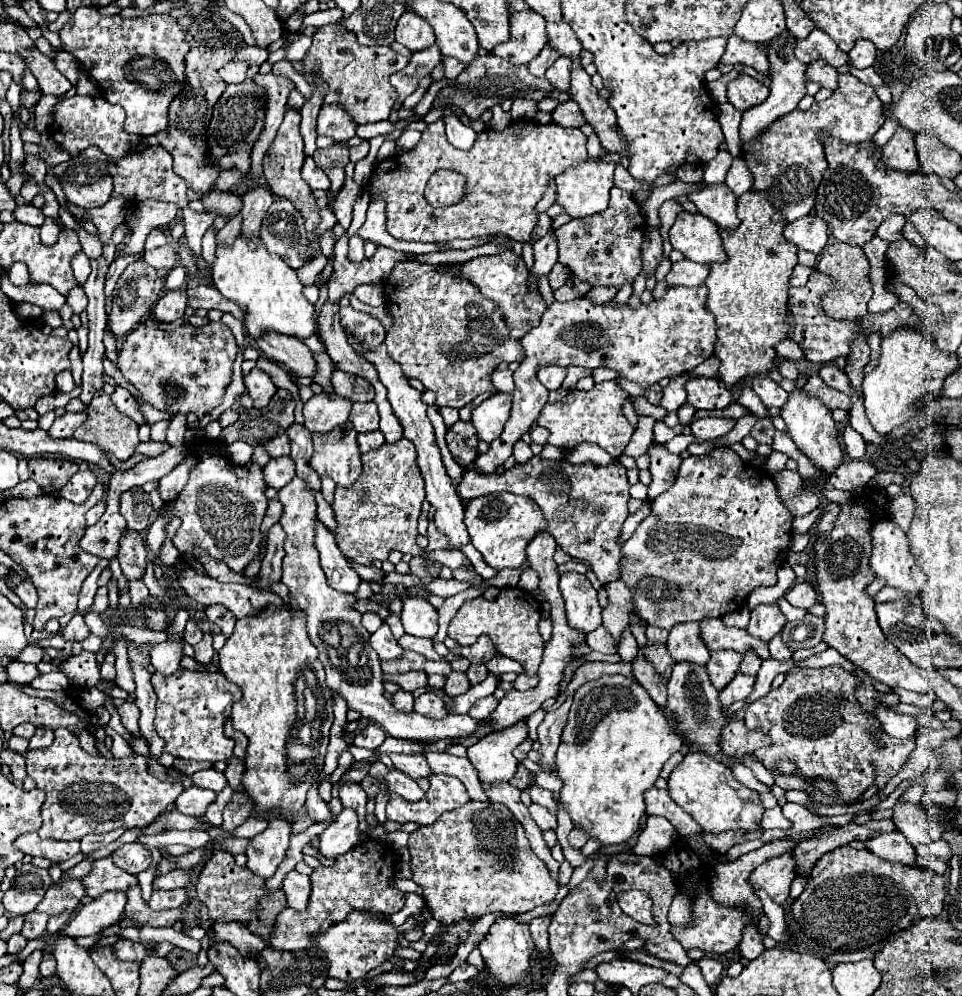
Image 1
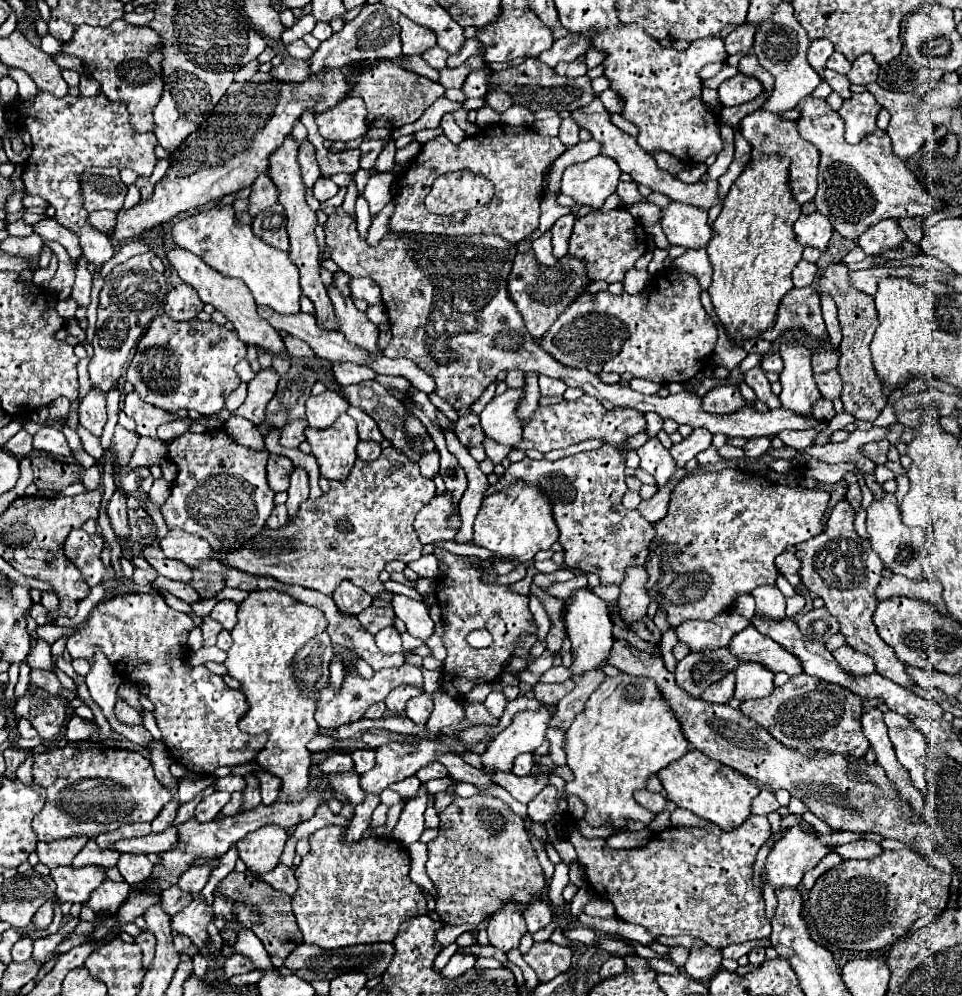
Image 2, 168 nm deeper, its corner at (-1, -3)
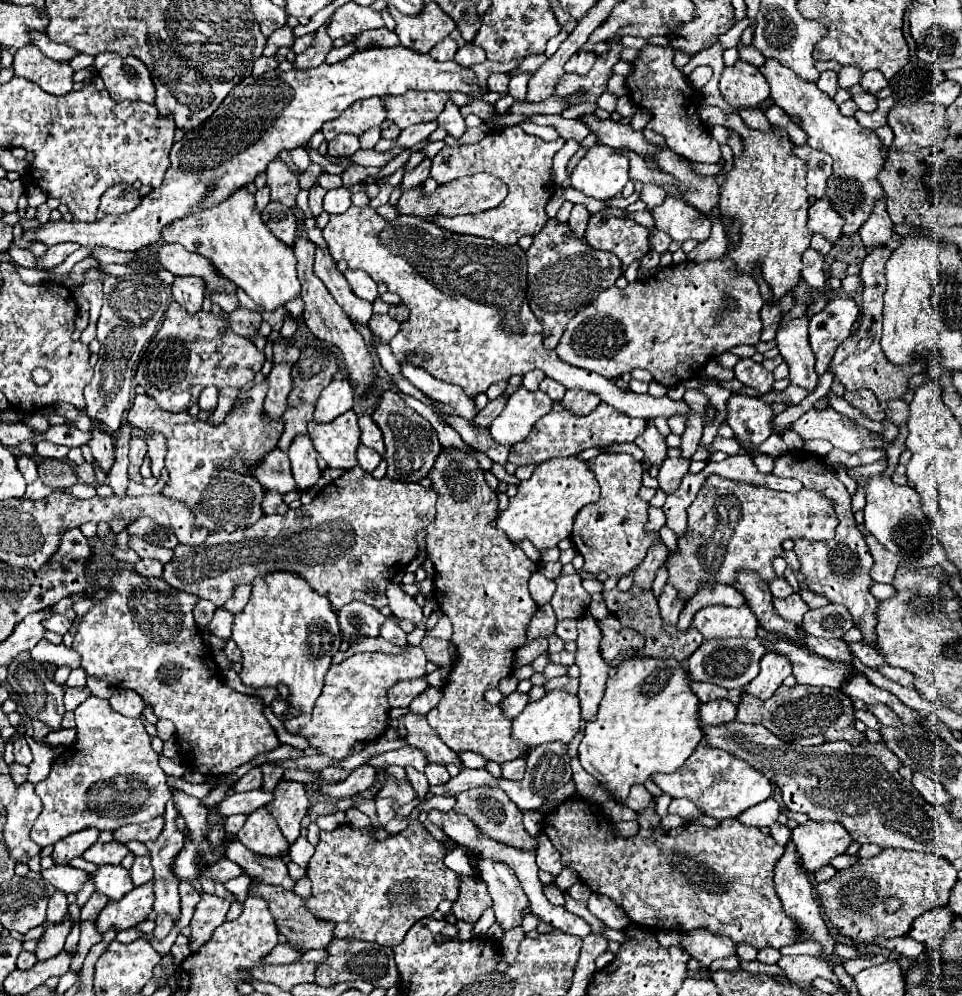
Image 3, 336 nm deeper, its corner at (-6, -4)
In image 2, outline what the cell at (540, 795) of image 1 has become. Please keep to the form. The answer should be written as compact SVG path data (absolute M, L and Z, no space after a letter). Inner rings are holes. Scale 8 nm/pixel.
M545 754L541 756L539 764L533 764L531 774L519 778L511 772L493 772L491 782L497 786L503 786L515 800L529 804L549 784L549 776L555 768L557 764L549 758L549 754Z

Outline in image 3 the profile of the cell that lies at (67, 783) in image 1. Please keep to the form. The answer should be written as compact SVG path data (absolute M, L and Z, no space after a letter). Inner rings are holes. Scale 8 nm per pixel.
M90 695L80 707L76 707L74 715L78 731L76 743L62 755L60 761L52 763L48 777L36 783L36 793L40 795L44 807L30 835L34 843L38 843L38 847L54 845L58 839L88 827L96 827L100 831L116 831L122 825L152 821L154 817L160 817L164 813L164 805L170 799L166 775L158 767L158 755L150 745L150 735L146 733L142 719L124 717L110 707L108 699L100 699L94 695Z

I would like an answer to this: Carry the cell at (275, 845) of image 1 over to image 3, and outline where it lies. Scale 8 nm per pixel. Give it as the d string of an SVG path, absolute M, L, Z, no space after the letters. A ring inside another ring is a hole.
M264 807L248 815L248 821L236 833L236 839L256 855L264 857L282 857L290 847L276 819Z

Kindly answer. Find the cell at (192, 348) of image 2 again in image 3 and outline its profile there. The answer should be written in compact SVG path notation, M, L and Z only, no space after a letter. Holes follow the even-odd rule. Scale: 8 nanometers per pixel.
M174 301L168 307L158 333L140 357L136 383L144 387L146 395L152 397L160 409L182 413L198 403L200 393L210 385L216 385L218 389L246 387L262 365L264 353L260 353L250 339L236 335L222 317L204 311L190 317L184 307Z

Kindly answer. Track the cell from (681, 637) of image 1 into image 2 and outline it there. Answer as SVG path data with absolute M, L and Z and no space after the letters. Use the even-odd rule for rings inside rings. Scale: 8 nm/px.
M725 610L711 620L687 620L679 624L677 636L681 642L689 644L691 652L699 652L727 646L731 638L747 626L751 626L751 620L743 618L735 610Z

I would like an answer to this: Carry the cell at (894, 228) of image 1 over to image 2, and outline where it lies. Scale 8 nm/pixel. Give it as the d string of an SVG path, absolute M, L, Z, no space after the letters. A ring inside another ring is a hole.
M881 220L875 226L867 228L859 238L857 244L867 252L867 254L877 254L877 250L889 250L905 242L907 236L899 228L897 220Z

